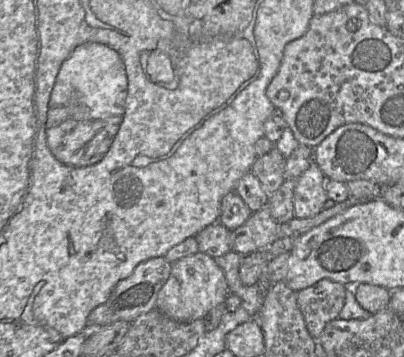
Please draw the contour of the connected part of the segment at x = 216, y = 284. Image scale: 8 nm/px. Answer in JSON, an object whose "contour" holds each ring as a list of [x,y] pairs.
{"contour":[[[197,252],[172,263],[169,278],[158,292],[155,308],[174,321],[189,323],[204,318],[216,306],[224,305],[228,295],[223,270],[214,258]]]}

